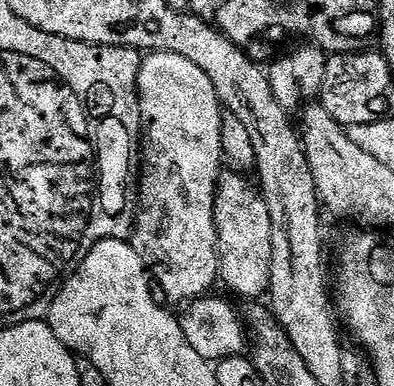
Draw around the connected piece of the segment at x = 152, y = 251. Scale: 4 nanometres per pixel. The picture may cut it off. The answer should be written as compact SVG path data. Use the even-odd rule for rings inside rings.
M160 50L150 51L142 59L137 99L141 102L145 165L141 176L139 172L137 225L131 243L167 299L200 300L214 291L213 283L219 280L215 198L223 172L223 105L211 78L195 62Z

